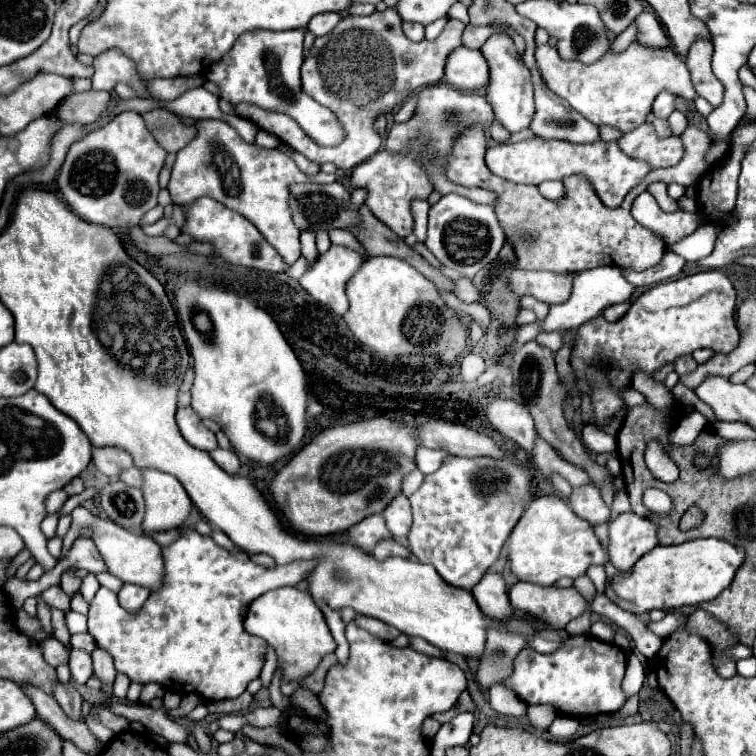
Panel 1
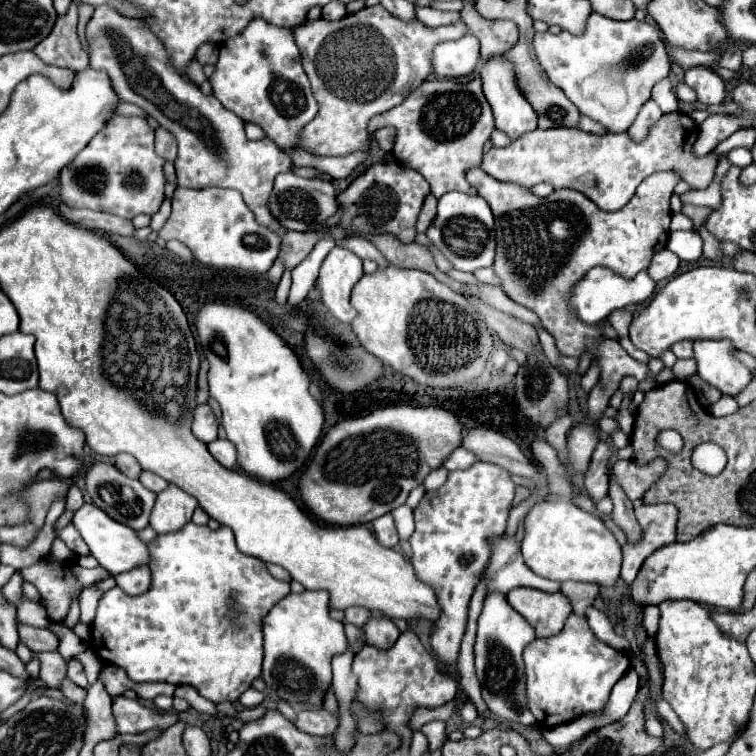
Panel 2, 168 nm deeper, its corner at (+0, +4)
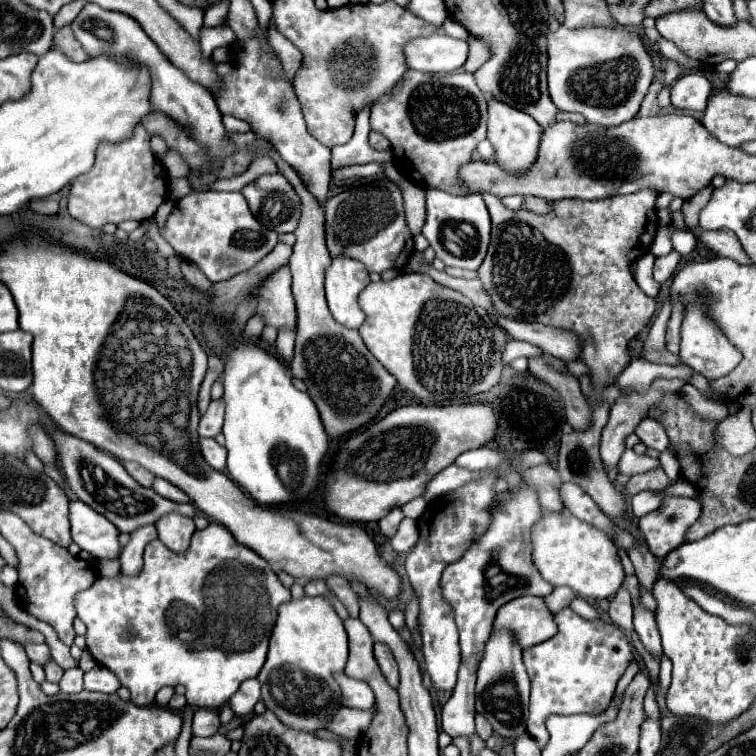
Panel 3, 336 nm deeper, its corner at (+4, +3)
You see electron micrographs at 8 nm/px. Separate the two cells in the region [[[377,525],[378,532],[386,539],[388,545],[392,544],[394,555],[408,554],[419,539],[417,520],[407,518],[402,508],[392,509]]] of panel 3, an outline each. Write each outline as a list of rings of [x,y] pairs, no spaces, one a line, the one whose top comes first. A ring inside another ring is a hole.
[[[402,508],[392,509],[387,517],[384,517],[377,522],[377,525],[379,526],[378,532],[386,541],[390,540],[390,538],[394,537],[394,534],[398,532],[400,522],[405,518],[407,518],[407,516],[403,513]]]
[[[405,518],[400,522],[398,532],[394,537],[387,541],[388,545],[392,544],[394,555],[408,554],[414,548],[419,539],[419,527],[417,520]]]

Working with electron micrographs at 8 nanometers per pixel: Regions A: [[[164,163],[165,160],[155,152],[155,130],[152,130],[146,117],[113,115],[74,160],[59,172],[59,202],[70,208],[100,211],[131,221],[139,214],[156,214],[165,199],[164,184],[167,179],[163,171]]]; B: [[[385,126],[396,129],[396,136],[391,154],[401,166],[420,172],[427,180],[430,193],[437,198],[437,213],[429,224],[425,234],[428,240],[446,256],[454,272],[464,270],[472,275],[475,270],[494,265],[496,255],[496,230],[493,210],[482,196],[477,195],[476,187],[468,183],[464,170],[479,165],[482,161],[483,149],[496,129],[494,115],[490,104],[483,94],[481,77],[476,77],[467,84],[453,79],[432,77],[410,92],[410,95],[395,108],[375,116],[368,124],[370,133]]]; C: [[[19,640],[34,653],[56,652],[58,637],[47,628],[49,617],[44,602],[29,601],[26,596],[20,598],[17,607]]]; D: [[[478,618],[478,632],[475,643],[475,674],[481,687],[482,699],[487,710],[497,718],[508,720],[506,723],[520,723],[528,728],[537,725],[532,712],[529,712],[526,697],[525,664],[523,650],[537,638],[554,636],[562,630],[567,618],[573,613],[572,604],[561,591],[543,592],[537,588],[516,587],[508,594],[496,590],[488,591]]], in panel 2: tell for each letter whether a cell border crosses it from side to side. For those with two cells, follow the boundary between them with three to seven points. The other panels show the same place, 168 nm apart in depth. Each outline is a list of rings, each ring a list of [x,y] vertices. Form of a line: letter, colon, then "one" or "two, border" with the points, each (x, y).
A: one
B: two, border (476, 195), (452, 190), (443, 193), (437, 199)
C: two, border (19, 623), (33, 625), (46, 627)
D: two, border (505, 594), (505, 599), (532, 626), (537, 637)

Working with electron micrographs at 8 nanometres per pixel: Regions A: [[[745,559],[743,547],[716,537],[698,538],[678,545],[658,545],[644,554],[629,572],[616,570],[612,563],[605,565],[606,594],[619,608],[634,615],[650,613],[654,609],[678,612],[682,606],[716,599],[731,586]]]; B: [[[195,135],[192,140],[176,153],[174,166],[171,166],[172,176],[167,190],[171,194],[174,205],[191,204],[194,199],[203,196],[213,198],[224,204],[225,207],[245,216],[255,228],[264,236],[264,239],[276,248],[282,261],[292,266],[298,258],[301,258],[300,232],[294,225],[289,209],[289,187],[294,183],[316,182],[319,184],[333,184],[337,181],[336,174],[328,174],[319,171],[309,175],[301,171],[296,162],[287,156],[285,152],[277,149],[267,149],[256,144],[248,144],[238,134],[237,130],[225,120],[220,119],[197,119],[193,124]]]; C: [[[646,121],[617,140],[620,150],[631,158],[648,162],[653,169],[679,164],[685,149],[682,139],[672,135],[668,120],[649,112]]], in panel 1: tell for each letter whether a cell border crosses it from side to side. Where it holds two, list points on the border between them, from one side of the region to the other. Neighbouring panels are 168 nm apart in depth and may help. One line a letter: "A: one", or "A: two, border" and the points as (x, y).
A: one
B: one
C: two, border (647, 122), (653, 126), (658, 136), (666, 137), (672, 135)

